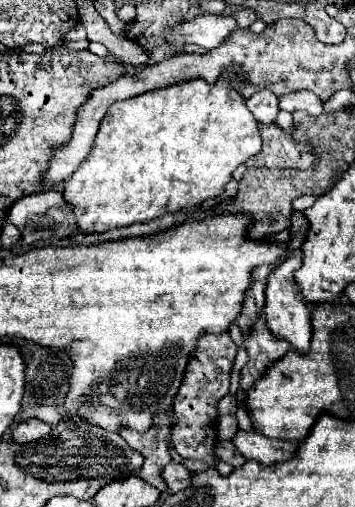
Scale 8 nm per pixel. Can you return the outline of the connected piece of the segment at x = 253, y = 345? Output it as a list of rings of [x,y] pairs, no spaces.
[[[261,316],[257,320],[257,324],[251,328],[249,338],[245,340],[245,348],[249,354],[249,362],[245,364],[243,372],[247,374],[239,374],[239,388],[243,392],[243,396],[247,394],[249,388],[253,388],[253,384],[267,372],[267,368],[281,360],[287,352],[289,352],[289,344],[285,344],[283,340],[275,338],[269,328],[265,326],[265,318]]]

